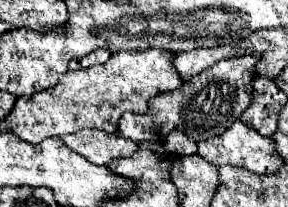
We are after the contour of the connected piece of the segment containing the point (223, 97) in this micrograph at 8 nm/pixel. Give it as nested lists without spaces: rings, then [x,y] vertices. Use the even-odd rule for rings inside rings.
[[[244,55],[214,63],[198,77],[186,81],[180,89],[152,97],[148,103],[148,113],[144,115],[124,113],[118,121],[118,133],[134,143],[160,141],[160,137],[164,139],[174,129],[184,131],[192,141],[206,141],[210,137],[216,137],[218,133],[224,131],[224,127],[228,127],[228,123],[238,119],[242,111],[248,107],[252,99],[250,83],[256,77],[254,73],[256,61],[258,61],[256,55]]]

